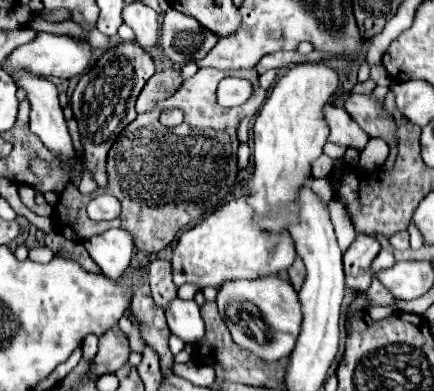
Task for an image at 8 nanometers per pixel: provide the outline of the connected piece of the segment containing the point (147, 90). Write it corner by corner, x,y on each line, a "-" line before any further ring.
166,68
162,72
156,72
148,82
146,86
142,88
138,100
136,100
136,112
142,114
142,112
148,112
152,110
152,106
164,98
168,98
170,94
176,92
176,88
180,86
180,72
174,70
174,68

